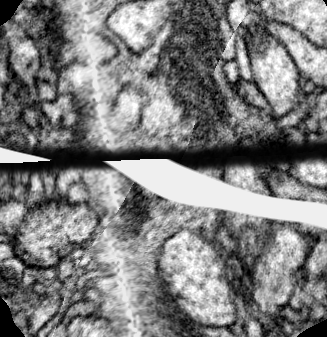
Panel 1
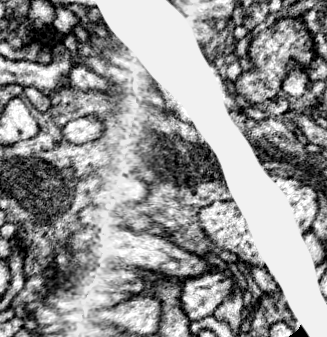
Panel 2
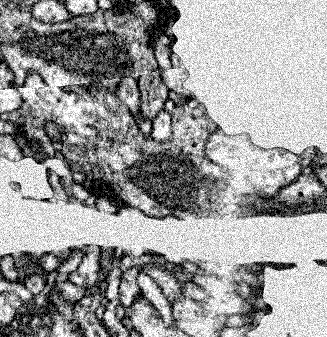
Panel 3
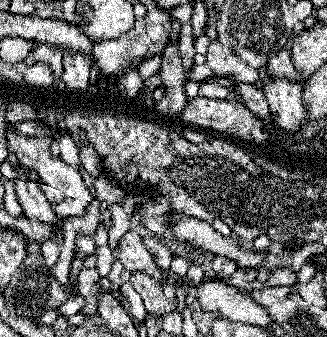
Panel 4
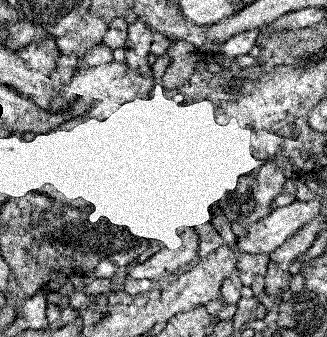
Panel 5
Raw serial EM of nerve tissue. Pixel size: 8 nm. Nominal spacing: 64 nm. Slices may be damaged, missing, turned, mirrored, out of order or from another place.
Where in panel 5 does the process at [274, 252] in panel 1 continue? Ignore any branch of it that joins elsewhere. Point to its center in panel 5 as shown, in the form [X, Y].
[41, 58]

